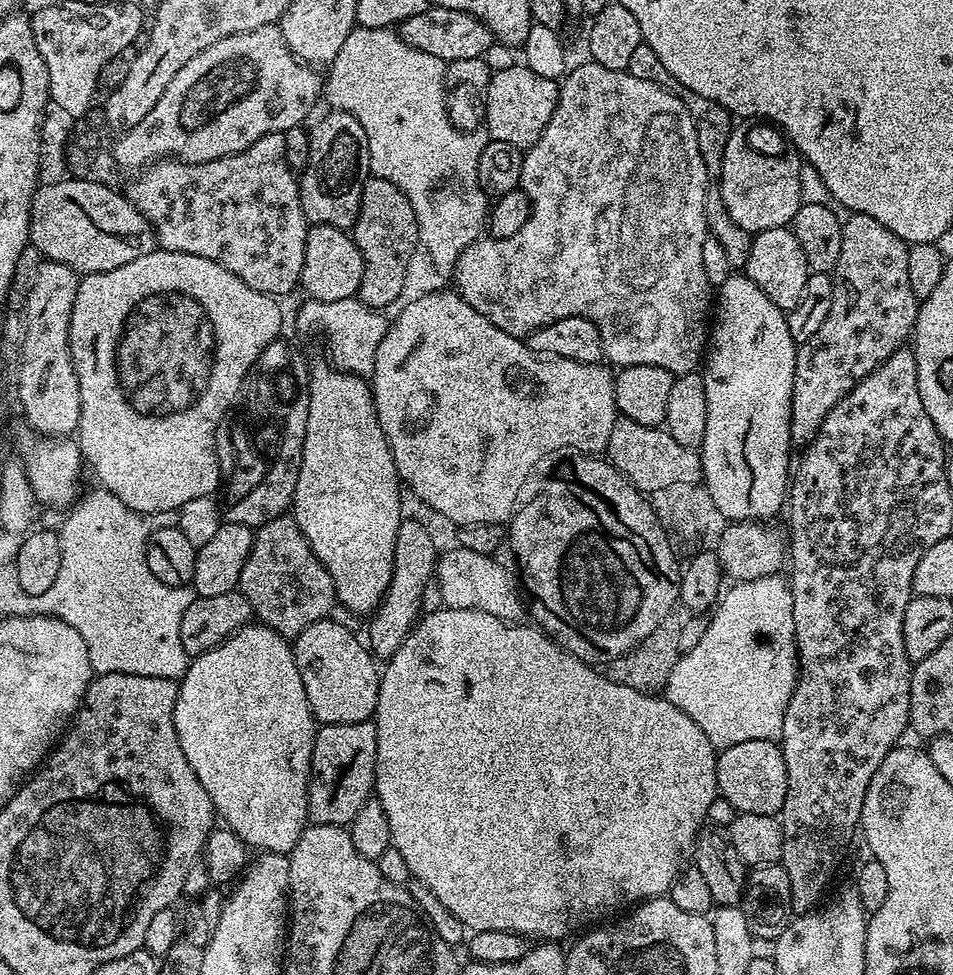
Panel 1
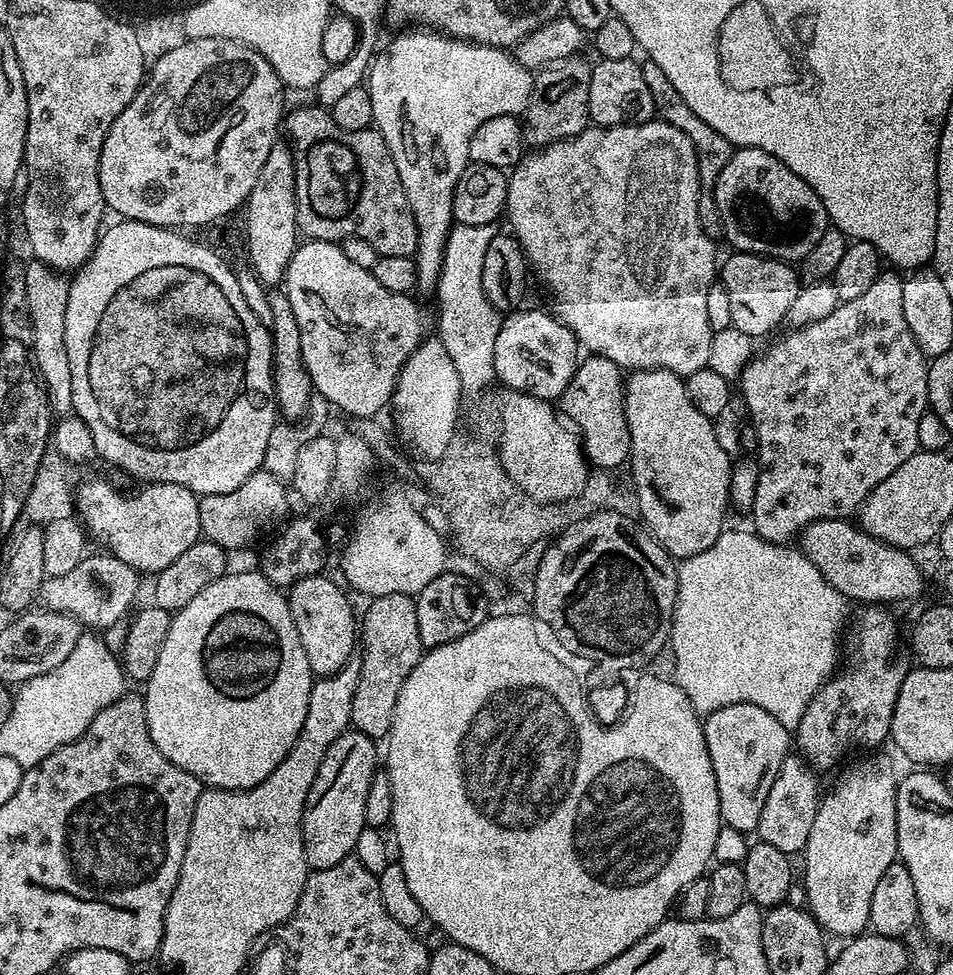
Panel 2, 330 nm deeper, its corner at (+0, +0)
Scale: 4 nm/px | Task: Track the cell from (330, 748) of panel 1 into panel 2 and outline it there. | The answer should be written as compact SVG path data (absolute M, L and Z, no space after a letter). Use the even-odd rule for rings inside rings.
M349 730L334 738L330 750L326 750L326 758L322 758L322 766L318 766L318 778L314 778L314 786L310 786L302 818L309 869L329 868L355 853L358 834L362 834L366 826L366 794L370 791L370 782L378 775L376 748L377 741Z

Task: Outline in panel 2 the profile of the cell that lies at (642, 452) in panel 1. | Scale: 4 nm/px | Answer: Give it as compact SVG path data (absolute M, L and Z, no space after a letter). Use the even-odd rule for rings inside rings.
M848 518L819 520L806 525L798 537L798 548L806 558L810 558L810 562L814 562L814 566L818 566L822 578L826 578L826 582L830 582L830 586L834 586L838 594L842 594L849 602L857 600L857 605L860 606L893 606L899 600L914 599L924 588L921 565L916 564L905 549L895 548L866 534L863 528Z

